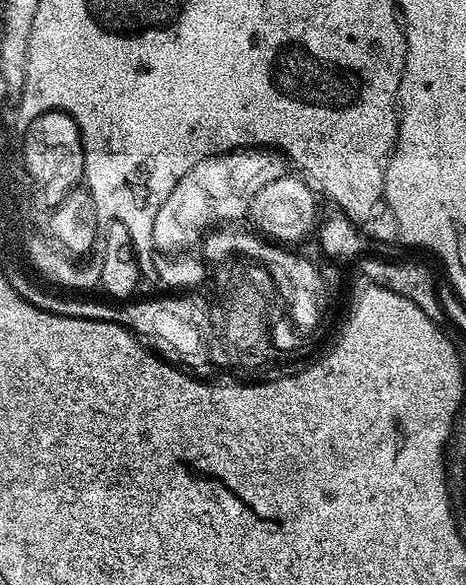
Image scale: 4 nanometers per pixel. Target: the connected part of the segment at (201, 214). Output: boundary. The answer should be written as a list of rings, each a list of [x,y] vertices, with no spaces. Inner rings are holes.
[[[232,151],[229,153],[219,153],[216,157],[206,157],[201,159],[169,191],[165,203],[157,211],[153,219],[153,239],[155,249],[167,255],[175,255],[180,251],[187,251],[190,245],[198,246],[205,231],[212,227],[222,226],[224,223],[235,223],[238,217],[246,218],[251,208],[251,200],[257,195],[257,191],[265,187],[267,183],[284,176],[285,161],[278,152],[275,151]]]

